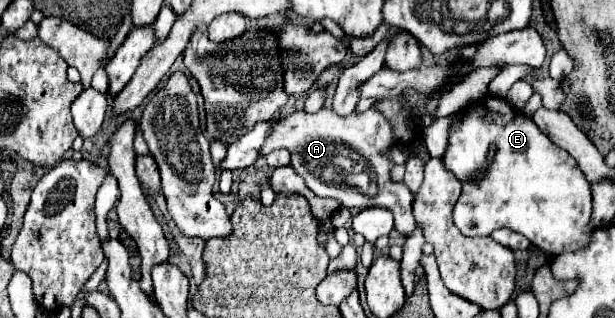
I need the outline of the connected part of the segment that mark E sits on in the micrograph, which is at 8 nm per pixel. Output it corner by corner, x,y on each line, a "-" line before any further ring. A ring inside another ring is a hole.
485,95
483,99
469,105
453,119
449,131
449,143
443,155
443,167
447,167
447,171
451,171
453,175
457,175
457,179
464,181
461,197
457,199
453,209
453,221
457,229
467,237
491,235
495,229
507,227
511,231
525,235
533,245
537,245
549,255
577,251
579,247
587,245
593,231
589,227
591,201
593,201
589,183
583,171
579,169
579,165
575,163
575,159
567,151
563,151
547,135
543,135
531,119
527,119
525,115
523,119
517,119
517,115
519,113
505,99
495,95
-
491,143
497,145
497,153
495,153
493,169
489,169
487,173
487,179
479,182
465,181
471,173
475,173
485,163

